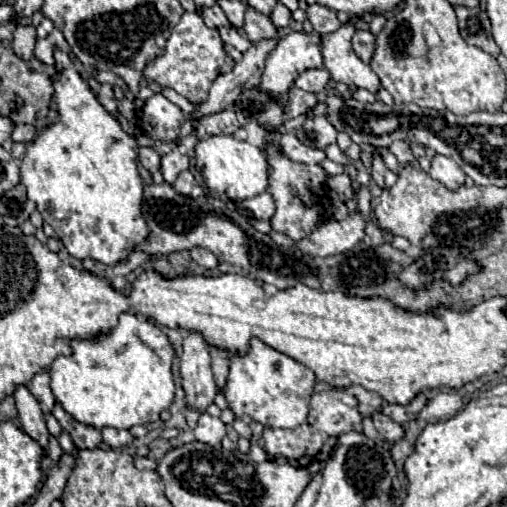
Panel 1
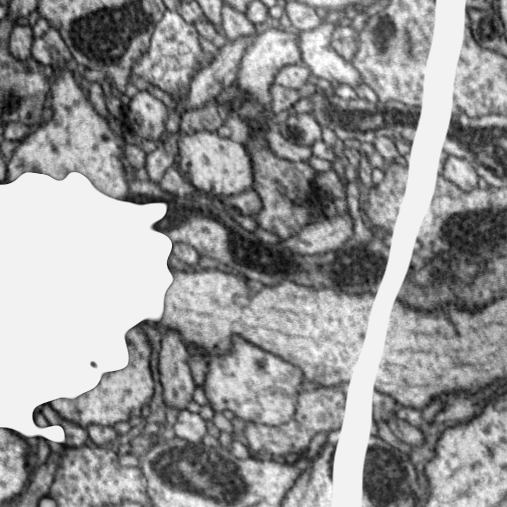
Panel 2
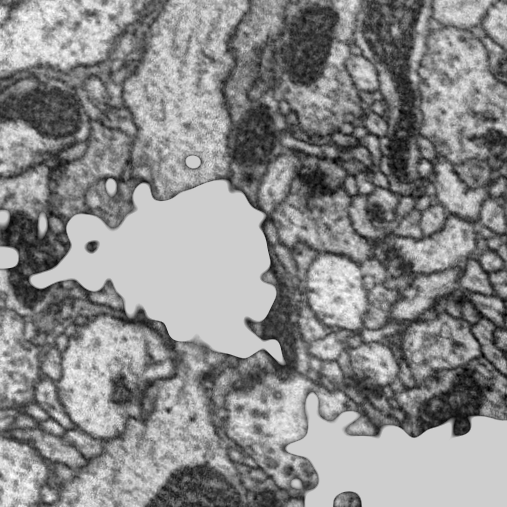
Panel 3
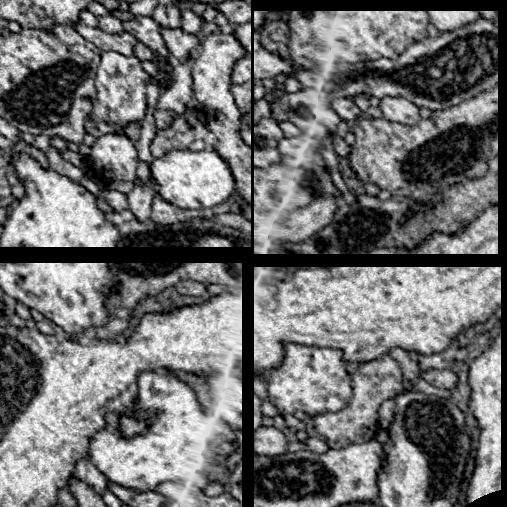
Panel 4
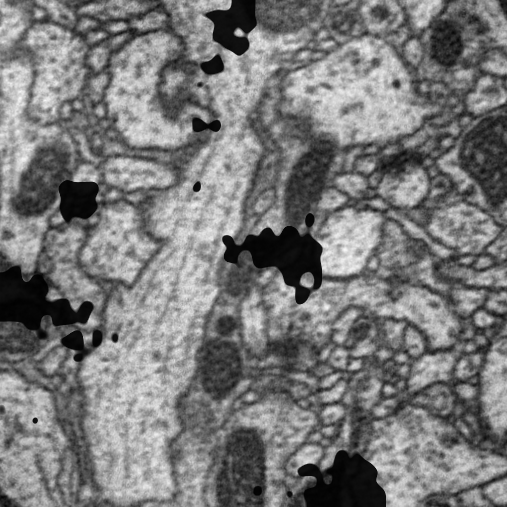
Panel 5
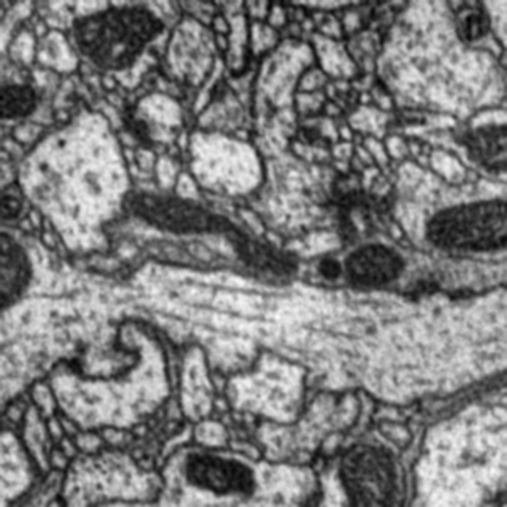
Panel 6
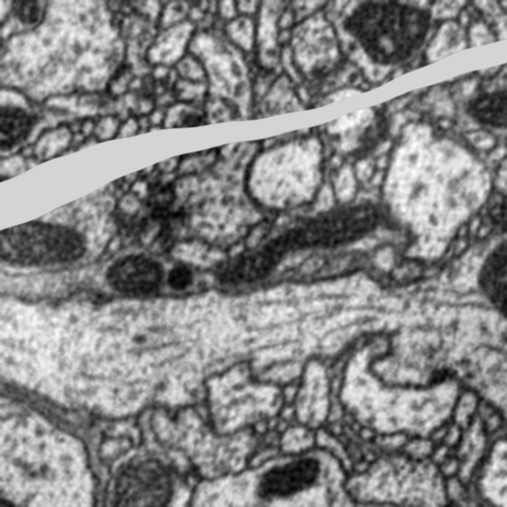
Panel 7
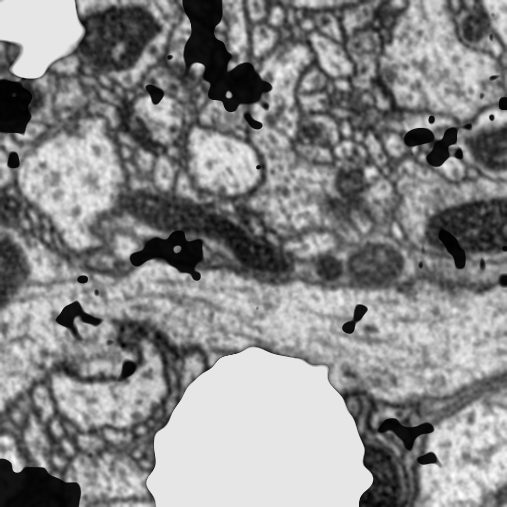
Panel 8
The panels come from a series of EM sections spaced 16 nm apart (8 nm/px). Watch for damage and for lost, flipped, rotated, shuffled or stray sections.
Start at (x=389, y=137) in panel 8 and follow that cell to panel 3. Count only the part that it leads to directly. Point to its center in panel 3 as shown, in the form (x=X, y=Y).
(x=377, y=125)

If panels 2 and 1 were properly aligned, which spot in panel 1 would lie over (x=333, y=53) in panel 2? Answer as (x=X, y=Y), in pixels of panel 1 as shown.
(x=352, y=57)

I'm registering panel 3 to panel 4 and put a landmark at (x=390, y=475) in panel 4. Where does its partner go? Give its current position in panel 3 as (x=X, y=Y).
(x=12, y=161)

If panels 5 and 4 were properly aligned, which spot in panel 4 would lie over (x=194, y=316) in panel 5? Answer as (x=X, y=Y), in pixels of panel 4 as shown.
(x=333, y=279)

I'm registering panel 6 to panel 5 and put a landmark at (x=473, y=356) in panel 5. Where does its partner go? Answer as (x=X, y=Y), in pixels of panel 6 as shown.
(x=316, y=19)

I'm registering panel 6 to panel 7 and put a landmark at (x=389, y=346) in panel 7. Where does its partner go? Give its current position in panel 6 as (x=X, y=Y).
(x=120, y=336)

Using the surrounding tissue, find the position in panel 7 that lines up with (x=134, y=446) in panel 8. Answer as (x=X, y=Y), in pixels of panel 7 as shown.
(x=373, y=449)

